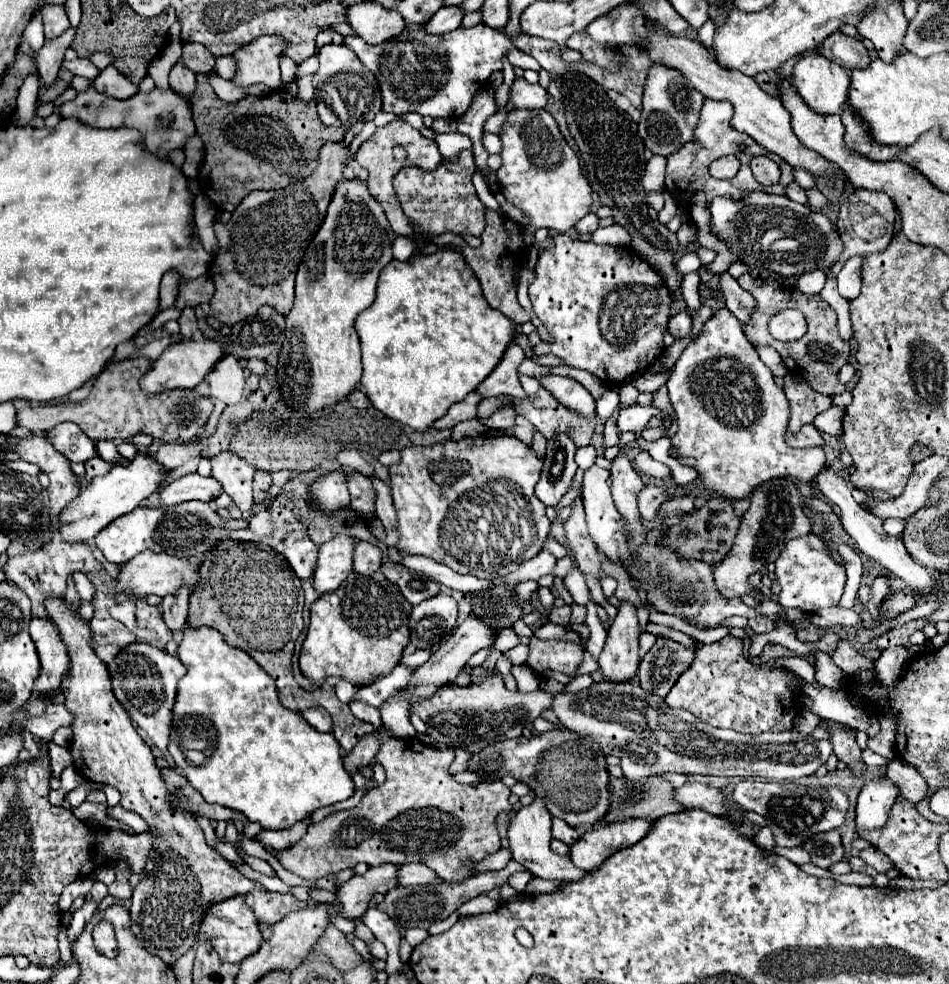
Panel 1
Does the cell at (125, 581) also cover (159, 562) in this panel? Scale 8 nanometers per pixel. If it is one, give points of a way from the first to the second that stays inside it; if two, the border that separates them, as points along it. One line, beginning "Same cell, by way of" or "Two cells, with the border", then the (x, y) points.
Same cell, by way of (142, 576)

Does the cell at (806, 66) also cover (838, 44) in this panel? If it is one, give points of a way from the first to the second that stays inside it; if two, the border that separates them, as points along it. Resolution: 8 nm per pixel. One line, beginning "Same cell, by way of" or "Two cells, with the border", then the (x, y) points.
Two cells, with the border (816, 51), (849, 72)

